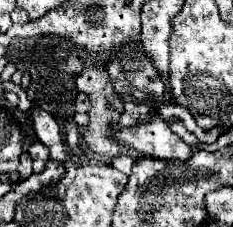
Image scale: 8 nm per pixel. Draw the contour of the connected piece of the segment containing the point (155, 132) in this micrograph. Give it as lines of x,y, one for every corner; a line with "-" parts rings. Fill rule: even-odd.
159,117
131,129
119,129
115,137
133,151
155,159
187,161
193,155
193,149
179,135
175,135
169,125

